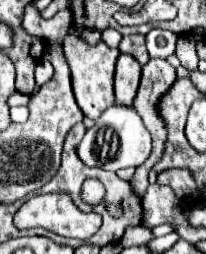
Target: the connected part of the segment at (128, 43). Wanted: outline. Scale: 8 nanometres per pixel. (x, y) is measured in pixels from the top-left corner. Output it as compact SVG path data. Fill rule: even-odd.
M128 35L128 37L124 37L122 43L120 43L120 53L132 55L134 59L138 59L140 65L146 65L146 61L150 59L148 51L146 51L146 45L144 45L144 35Z

